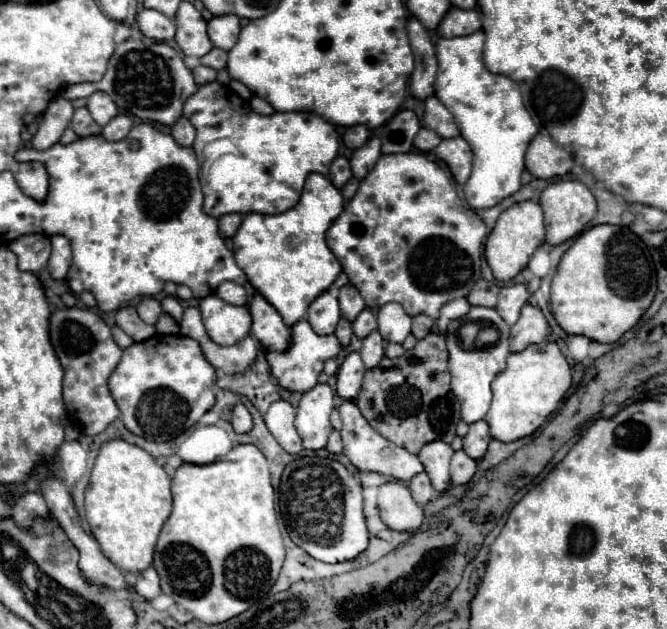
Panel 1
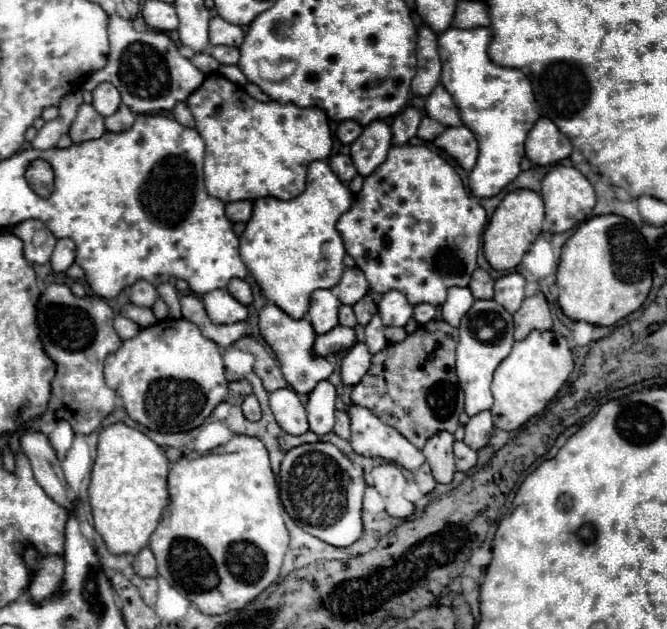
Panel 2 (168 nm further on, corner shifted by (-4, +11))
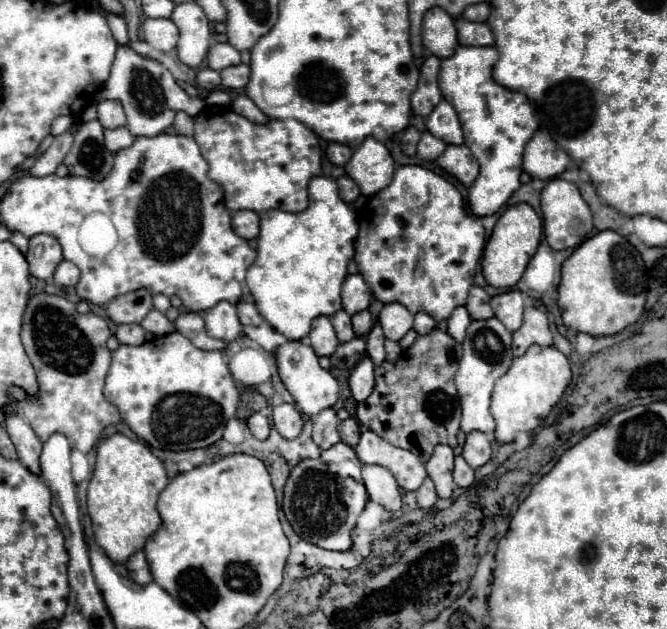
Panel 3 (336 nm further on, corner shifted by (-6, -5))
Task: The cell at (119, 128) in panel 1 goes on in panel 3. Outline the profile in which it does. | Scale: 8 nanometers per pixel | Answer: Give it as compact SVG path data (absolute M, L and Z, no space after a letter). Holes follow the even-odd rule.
M126 126L106 130L104 134L106 134L106 148L110 148L110 152L118 152L122 148L128 148L134 142L134 136L130 134L130 130Z

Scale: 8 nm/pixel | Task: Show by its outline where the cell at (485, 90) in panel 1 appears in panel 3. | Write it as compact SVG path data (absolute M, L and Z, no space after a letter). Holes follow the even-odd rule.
M458 46L450 58L441 61L438 76L442 96L454 104L454 110L462 120L464 142L480 164L478 180L468 190L468 204L476 216L496 214L520 188L522 152L526 142L538 130L538 120L526 96L494 82L492 66L496 60L498 52L494 46Z

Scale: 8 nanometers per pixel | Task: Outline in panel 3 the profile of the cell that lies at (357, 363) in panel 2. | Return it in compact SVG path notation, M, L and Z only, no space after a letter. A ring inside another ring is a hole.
M366 356L358 362L358 366L352 370L350 378L348 378L348 386L352 396L362 402L370 396L372 388L374 388L374 364L372 360Z

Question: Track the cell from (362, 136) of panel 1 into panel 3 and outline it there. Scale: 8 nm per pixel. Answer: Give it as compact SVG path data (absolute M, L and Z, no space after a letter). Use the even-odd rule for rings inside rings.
M334 142L334 144L330 144L330 146L326 148L326 156L328 156L328 160L334 162L334 164L346 164L346 162L350 160L350 156L352 156L352 148Z

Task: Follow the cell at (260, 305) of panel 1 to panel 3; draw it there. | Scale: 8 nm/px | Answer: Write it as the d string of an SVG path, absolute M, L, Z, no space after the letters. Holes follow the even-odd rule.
M288 340L286 344L278 346L276 362L278 362L280 380L284 382L286 390L292 394L292 398L294 398L294 402L302 414L314 416L314 414L322 412L324 408L330 408L336 404L338 380L318 364L318 356L316 356L312 346L300 342L300 340Z

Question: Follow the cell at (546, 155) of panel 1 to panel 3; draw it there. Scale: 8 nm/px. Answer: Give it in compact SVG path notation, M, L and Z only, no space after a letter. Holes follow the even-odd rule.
M538 130L524 152L524 172L534 178L550 180L560 176L570 162L570 156L554 142L548 132Z

